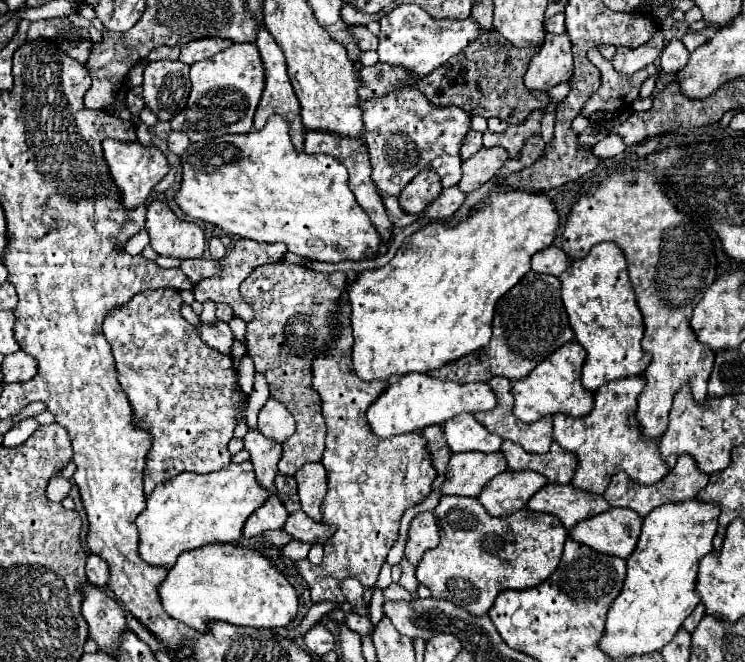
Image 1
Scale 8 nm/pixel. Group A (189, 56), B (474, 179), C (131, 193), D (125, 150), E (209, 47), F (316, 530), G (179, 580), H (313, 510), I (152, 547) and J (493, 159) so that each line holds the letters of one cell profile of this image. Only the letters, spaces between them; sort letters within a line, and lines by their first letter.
A E
B J
C D
F
G
H
I

